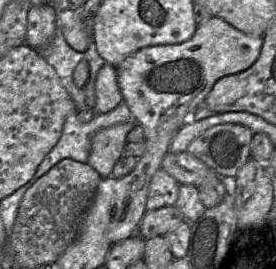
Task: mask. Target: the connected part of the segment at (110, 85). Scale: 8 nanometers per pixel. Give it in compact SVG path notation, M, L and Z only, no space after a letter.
M106 63L98 72L95 81L95 106L97 114L104 114L115 109L123 96L117 82L116 68Z

